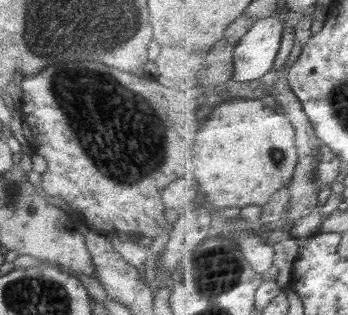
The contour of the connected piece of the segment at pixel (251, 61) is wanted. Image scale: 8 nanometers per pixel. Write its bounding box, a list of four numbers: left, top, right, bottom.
[234,16,284,81]

